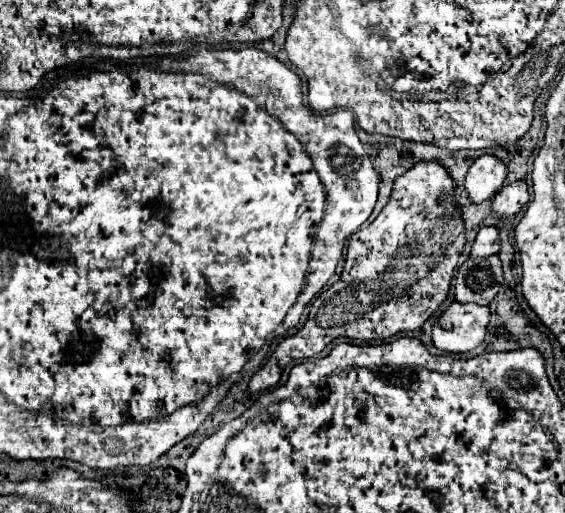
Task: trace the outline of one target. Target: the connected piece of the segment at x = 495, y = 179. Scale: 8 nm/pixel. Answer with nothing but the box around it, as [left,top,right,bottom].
[463,154,507,204]

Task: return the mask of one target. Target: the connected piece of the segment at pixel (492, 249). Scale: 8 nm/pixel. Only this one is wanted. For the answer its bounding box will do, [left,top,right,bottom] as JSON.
[469,228,499,258]

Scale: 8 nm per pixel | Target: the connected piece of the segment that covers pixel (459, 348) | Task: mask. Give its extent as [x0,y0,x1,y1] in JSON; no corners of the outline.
[431,304,489,354]

